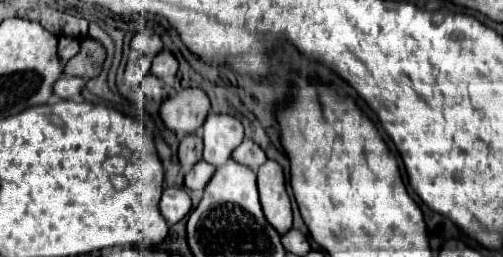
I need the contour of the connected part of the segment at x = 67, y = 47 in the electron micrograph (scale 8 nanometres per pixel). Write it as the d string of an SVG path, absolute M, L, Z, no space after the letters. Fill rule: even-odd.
M59 38L59 58L63 64L79 52L79 44L79 38Z

